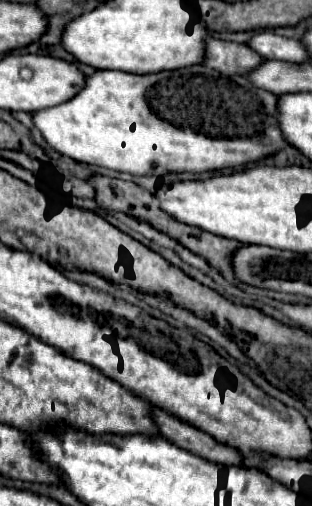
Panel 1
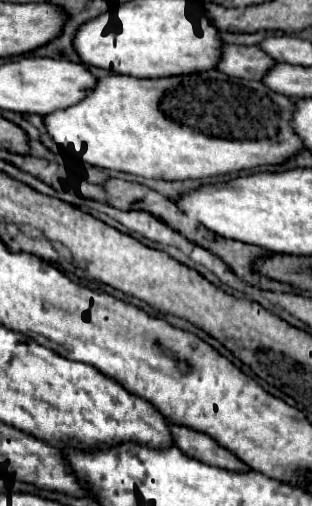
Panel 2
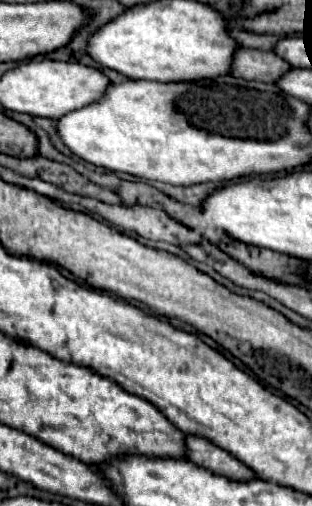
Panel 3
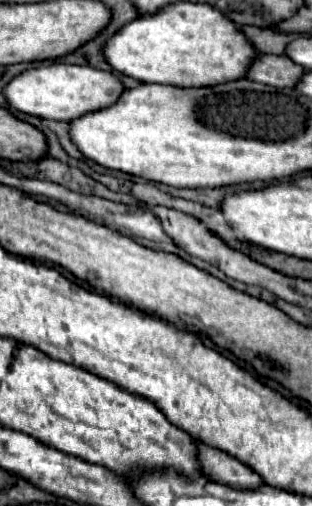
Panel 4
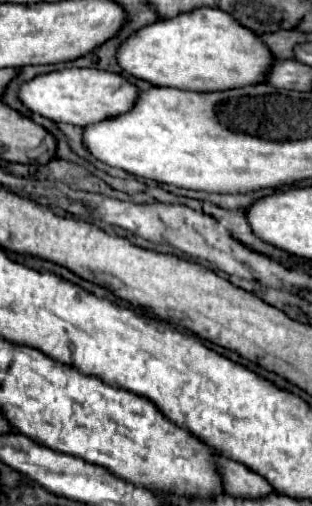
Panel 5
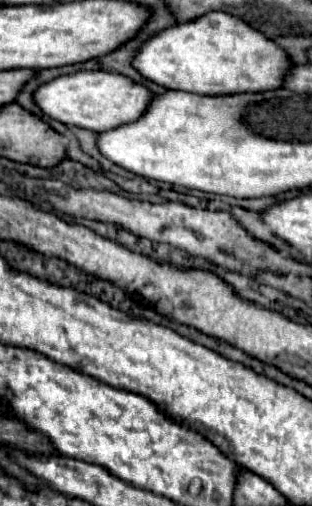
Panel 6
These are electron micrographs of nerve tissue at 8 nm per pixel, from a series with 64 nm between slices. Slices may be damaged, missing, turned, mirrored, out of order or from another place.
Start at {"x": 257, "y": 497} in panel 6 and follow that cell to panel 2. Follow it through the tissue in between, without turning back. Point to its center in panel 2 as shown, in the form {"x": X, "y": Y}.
{"x": 197, "y": 445}

